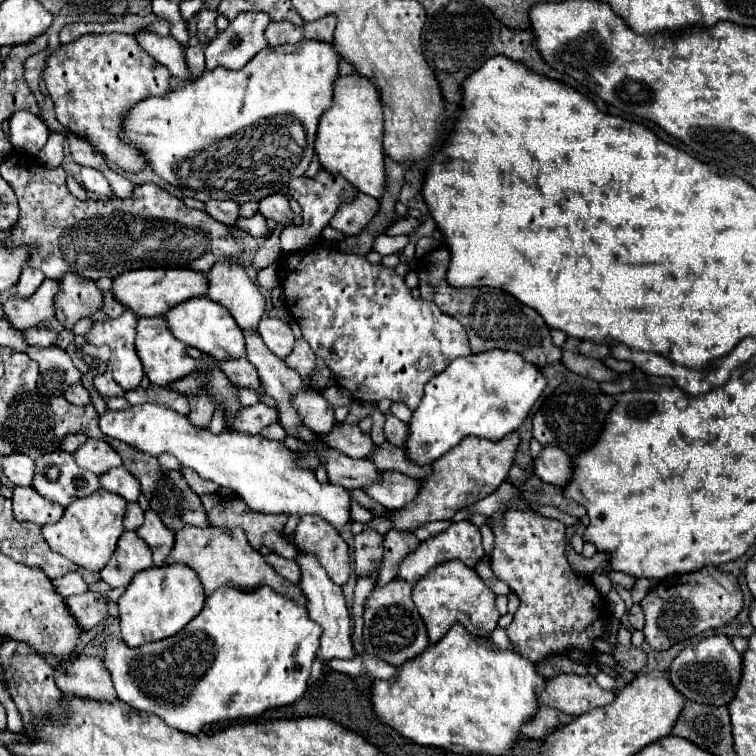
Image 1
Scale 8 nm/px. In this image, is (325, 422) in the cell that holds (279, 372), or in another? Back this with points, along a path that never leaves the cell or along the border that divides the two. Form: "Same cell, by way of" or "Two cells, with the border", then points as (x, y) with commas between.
Two cells, with the border (306, 388), (306, 390), (299, 391), (292, 398), (292, 404), (299, 417), (302, 418), (303, 423), (311, 431), (314, 431), (314, 434)

